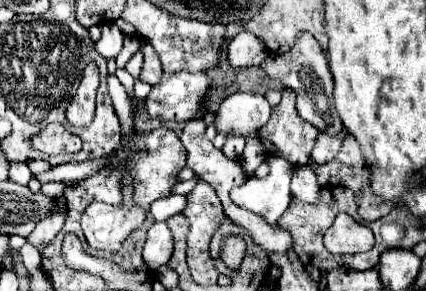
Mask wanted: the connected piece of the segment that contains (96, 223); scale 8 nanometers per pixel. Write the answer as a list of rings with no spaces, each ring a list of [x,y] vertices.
[[[130,177],[124,179],[124,207],[90,205],[84,211],[84,235],[92,249],[120,249],[132,231],[136,231],[146,213],[130,205]]]

